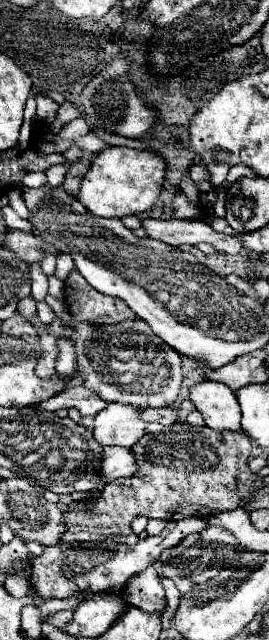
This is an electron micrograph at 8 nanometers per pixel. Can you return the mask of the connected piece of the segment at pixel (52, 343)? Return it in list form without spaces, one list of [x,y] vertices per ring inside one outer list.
[[[38,316],[28,318],[38,334],[40,334],[40,344],[42,344],[42,358],[38,360],[36,374],[40,378],[50,378],[54,374],[54,362],[58,358],[58,336],[70,336],[76,344],[78,352],[78,372],[86,378],[86,388],[94,390],[98,396],[102,396],[106,402],[118,402],[118,404],[128,404],[136,408],[164,408],[172,406],[178,398],[180,384],[182,384],[182,360],[176,350],[170,350],[162,338],[158,338],[142,320],[132,320],[132,322],[120,322],[114,326],[92,326],[92,324],[76,324],[72,320],[72,328],[62,326],[60,318],[56,318],[50,326],[40,324]]]

